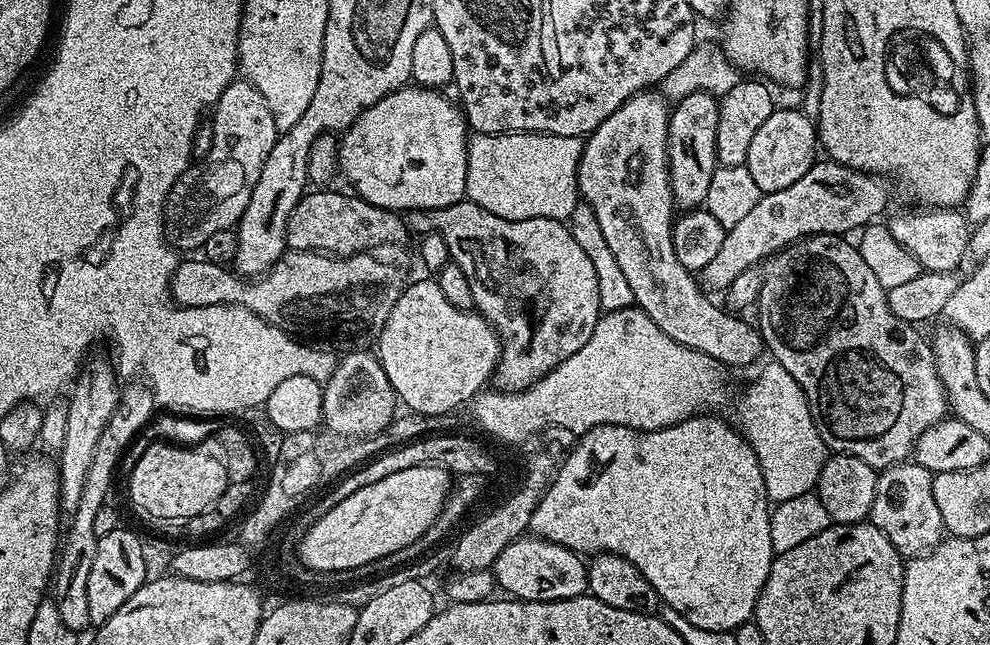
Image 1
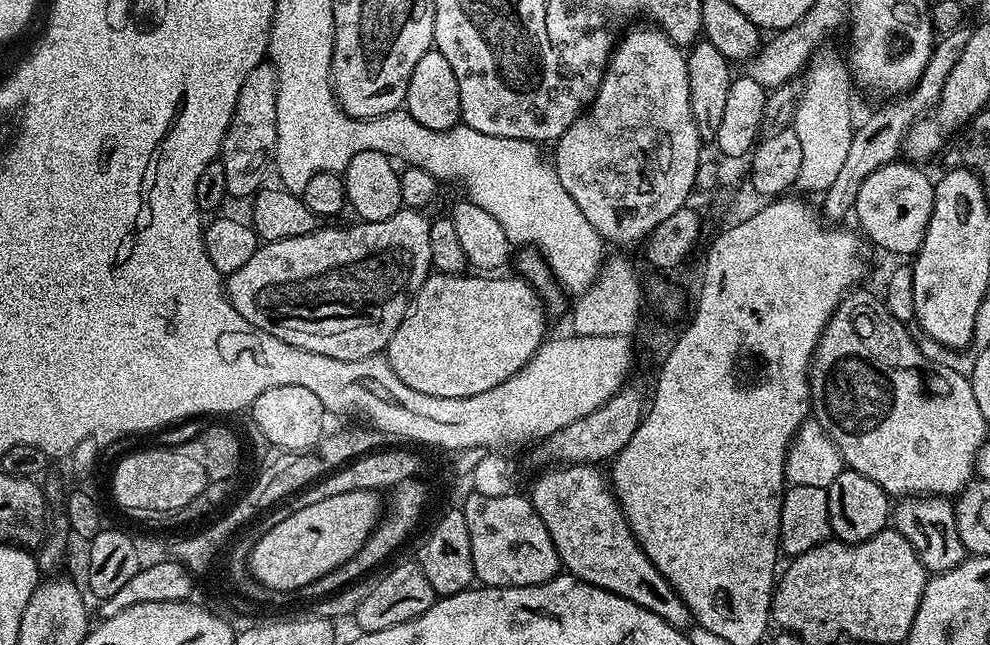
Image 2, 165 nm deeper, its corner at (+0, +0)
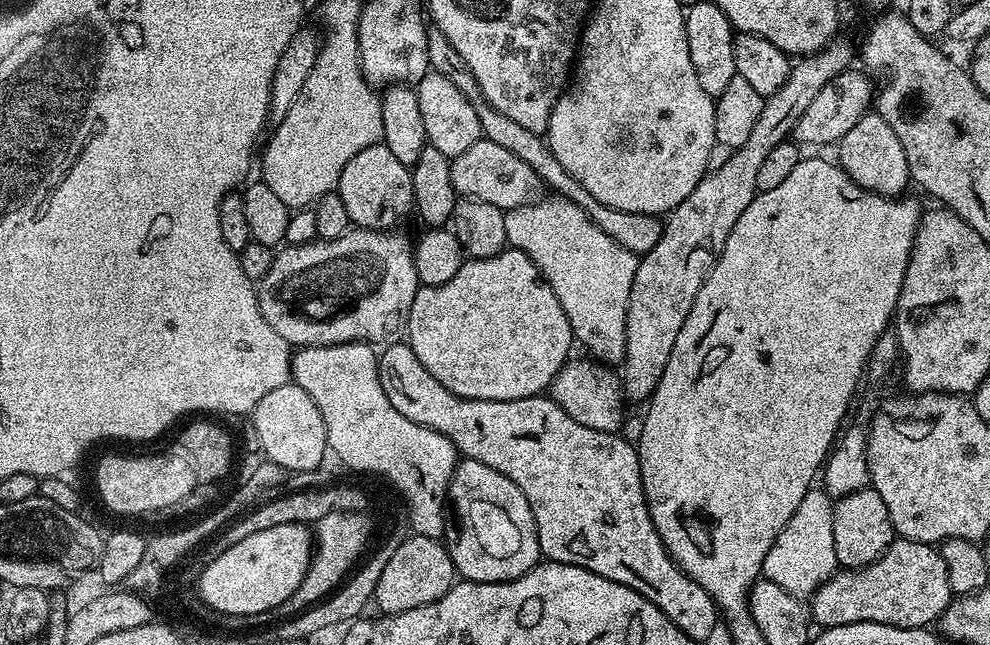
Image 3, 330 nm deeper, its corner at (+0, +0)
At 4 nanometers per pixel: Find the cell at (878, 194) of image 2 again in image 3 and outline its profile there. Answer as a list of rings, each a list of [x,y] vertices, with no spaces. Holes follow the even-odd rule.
[[[869,114],[858,118],[854,127],[839,141],[838,149],[840,167],[858,186],[877,192],[879,196],[893,198],[899,197],[904,187],[909,187],[906,150],[902,150],[902,142],[898,142],[894,130],[890,130],[890,126],[881,116]]]

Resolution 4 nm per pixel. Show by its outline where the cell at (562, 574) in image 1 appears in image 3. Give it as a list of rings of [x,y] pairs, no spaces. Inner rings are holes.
[[[461,459],[448,482],[450,520],[456,523],[456,541],[450,544],[455,571],[474,584],[517,580],[541,563],[538,530],[526,494],[506,474],[477,460]]]

